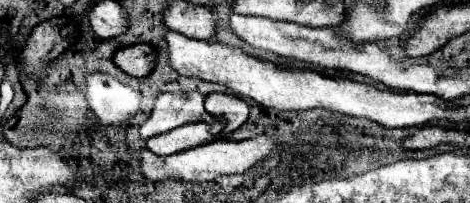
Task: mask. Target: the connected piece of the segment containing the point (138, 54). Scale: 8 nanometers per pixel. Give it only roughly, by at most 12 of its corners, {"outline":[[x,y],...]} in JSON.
{"outline":[[145,43],[121,47],[113,63],[127,75],[145,77],[155,51]]}

